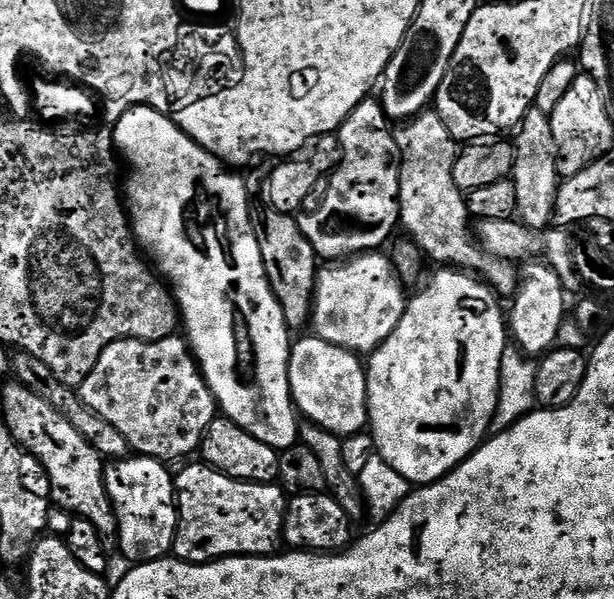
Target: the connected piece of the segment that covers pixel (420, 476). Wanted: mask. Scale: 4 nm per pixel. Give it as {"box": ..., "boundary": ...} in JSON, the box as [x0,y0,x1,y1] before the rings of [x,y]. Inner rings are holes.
{"box":[365,266,509,486],"boundary":[[[443,266],[435,271],[439,272],[432,274],[431,281],[424,286],[423,292],[417,293],[415,297],[412,295],[408,299],[405,314],[401,318],[401,322],[397,322],[397,330],[393,330],[393,334],[389,334],[389,338],[385,338],[385,342],[380,348],[370,353],[371,365],[368,363],[365,368],[367,376],[367,418],[369,431],[375,439],[376,453],[382,460],[389,462],[389,466],[393,466],[393,470],[397,470],[397,474],[401,474],[401,478],[405,478],[412,486],[432,484],[434,480],[440,480],[442,476],[452,472],[461,461],[467,459],[483,443],[490,430],[490,420],[497,410],[502,355],[505,354],[509,345],[509,324],[505,319],[505,308],[499,305],[501,303],[500,297],[492,292],[482,280],[462,270]]]}

